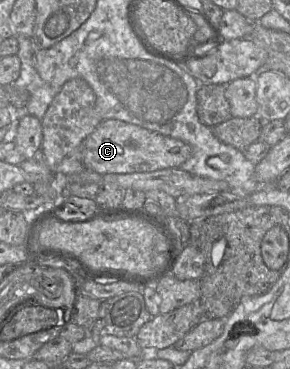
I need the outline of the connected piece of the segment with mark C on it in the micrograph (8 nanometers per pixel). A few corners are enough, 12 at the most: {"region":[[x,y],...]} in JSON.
{"region":[[117,119],[81,144],[99,174],[179,168],[186,142]]}

